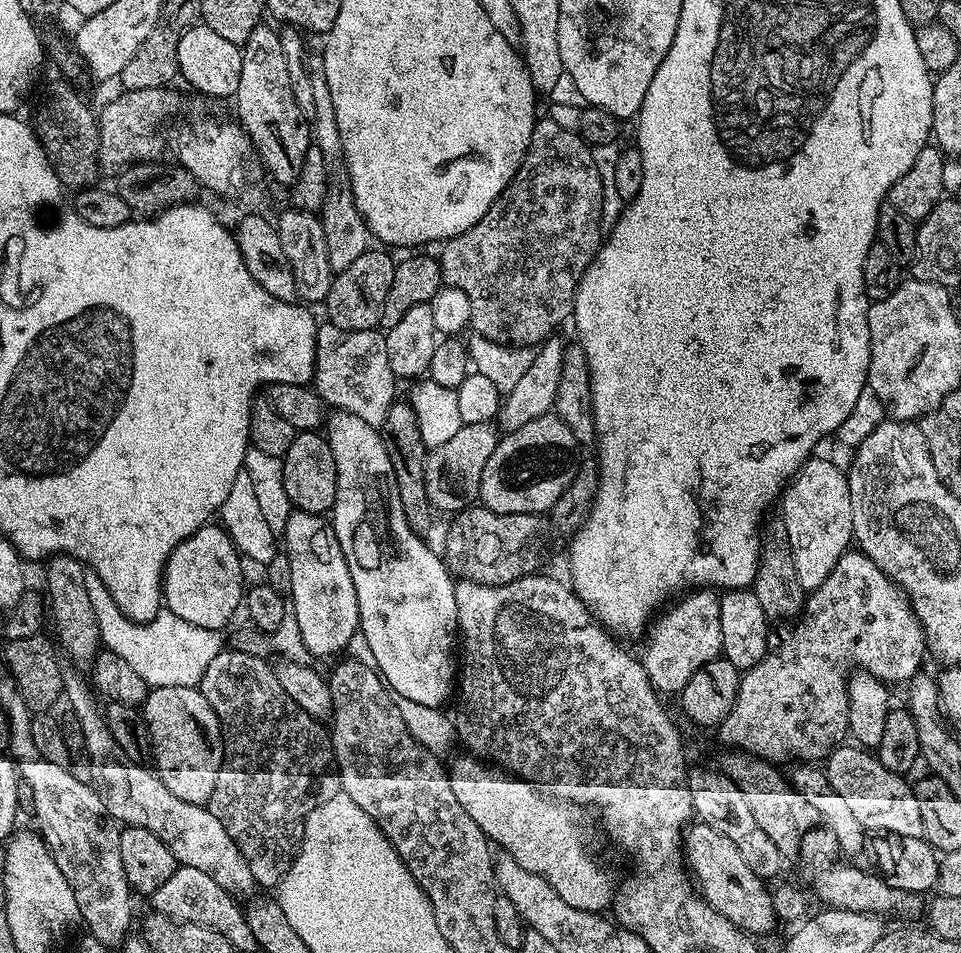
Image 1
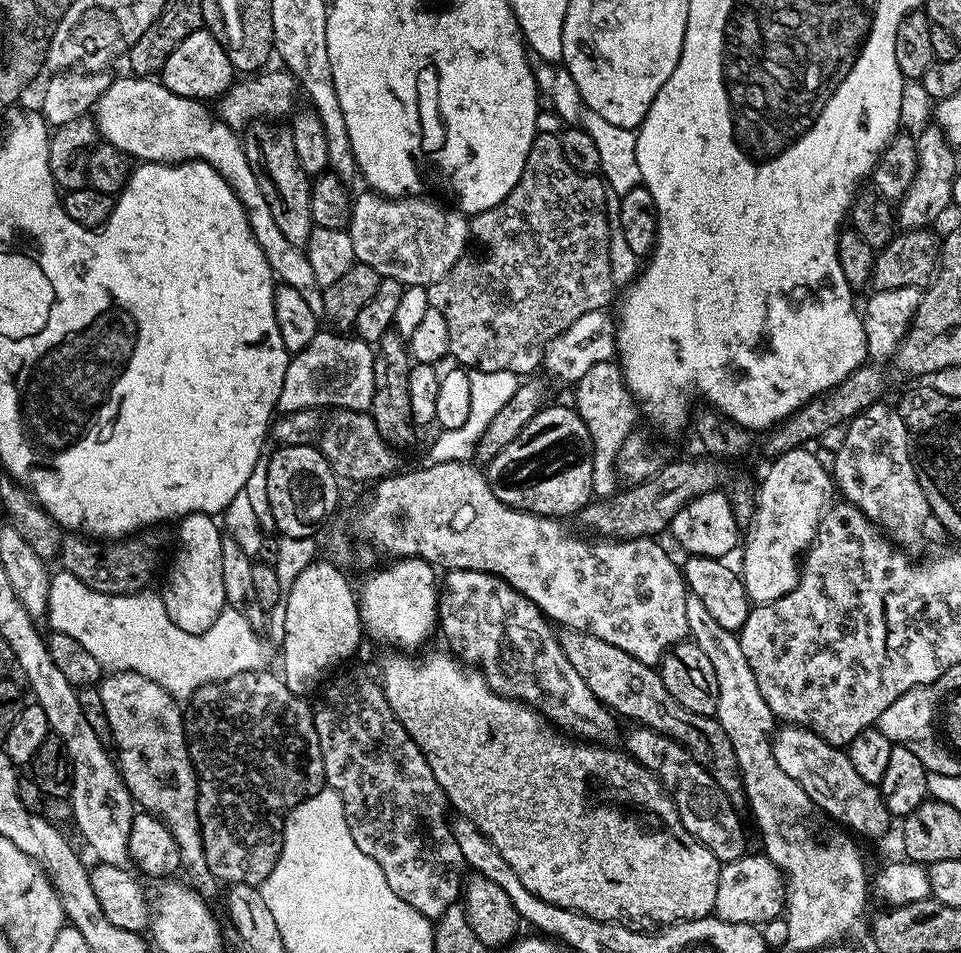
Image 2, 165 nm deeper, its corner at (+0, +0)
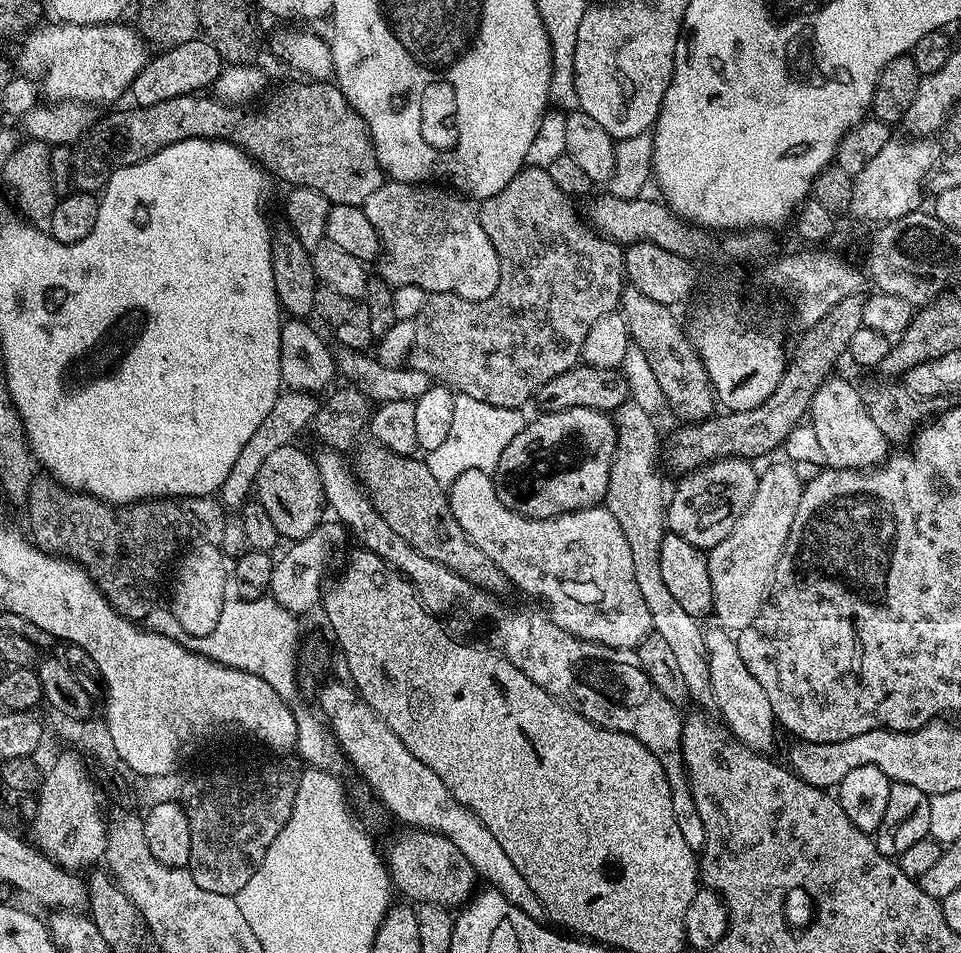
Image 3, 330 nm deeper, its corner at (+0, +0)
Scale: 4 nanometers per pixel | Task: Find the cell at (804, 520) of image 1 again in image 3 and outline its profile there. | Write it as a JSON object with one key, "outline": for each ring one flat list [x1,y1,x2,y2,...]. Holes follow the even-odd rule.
{"outline":[[788,462,784,464,772,464,765,472,759,473,754,490,754,498,750,506,738,518,734,530,726,537,717,539,712,548,712,552,707,553,708,573,710,574,710,590,712,591,712,612,717,616,719,623,728,632,739,634,754,618,759,614,761,606,764,604,768,594,768,589,772,587,772,571,778,566,778,558,786,546,786,538,794,526,794,514,798,514,798,502,804,493,804,484,800,483,793,465]]}

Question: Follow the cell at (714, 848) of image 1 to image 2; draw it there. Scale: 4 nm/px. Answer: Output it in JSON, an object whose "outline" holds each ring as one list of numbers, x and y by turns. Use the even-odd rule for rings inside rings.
{"outline":[[441,650,441,652,428,652,425,651,421,658,420,664,416,660,411,660,411,655,408,654,388,654,384,660,384,665,380,668,380,676,378,675,378,683,384,690,384,697,386,702,390,702,390,710,394,710,394,714,402,722,402,726,406,730,406,734,410,734,414,738,414,742,422,750,422,754,426,758,426,762,430,762,430,770,434,770,434,778,438,778,438,786,442,786,444,796,447,798,449,805,453,809,456,808,461,817,470,822,474,822,474,826,478,826,478,830,483,834,490,843,495,846,498,850,498,854,502,854,502,858,506,858,506,862,510,862,510,870,514,870,514,874,518,874,518,879,522,881,522,886,526,886,526,890,530,890,530,894,538,894,538,898,542,898,546,902,554,902,554,906,562,906,563,908,569,908,575,912,581,912,586,914,590,918,598,918,599,920,609,920,615,924,621,924,627,928,639,928,641,930,651,929,653,926,667,926,670,924,676,924,679,920,697,920,703,916,713,915,716,906,716,887,718,886,718,876,722,867,718,857,715,856,706,846,702,846,702,842,698,842,688,831,686,826,682,826,682,822,678,818,678,810,674,806,671,796,668,795,664,790,664,785,657,780,650,770,645,768,633,760,631,756,625,754,623,751,615,752,612,748,606,748,610,746,601,746,596,742,577,742,575,739,569,738,567,735,561,734,555,727,552,726,538,713,535,708,529,707,526,704,520,703,519,700,508,699,505,696,500,696,487,684,486,678,481,672,477,670,469,670,465,665,461,664,451,652,447,650]]}

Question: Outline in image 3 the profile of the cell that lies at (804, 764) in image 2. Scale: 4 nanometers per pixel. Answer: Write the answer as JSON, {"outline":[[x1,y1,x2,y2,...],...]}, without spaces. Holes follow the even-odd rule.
{"outline":[[720,626,708,628,704,633,704,644,708,652,708,677,710,678,710,696,716,699,716,708,720,711,719,719,727,726,741,744,755,752,771,753,772,743,776,740,778,725,772,714,770,698,766,698,766,690,758,686,754,674,746,670,746,662,738,653,735,637]]}

